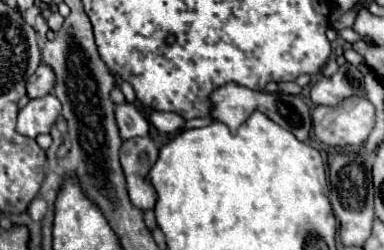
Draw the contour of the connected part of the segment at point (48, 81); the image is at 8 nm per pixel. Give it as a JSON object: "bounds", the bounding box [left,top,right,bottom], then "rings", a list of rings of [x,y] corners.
{"bounds":[26,65,54,99],"rings":[[[40,65],[36,69],[36,73],[30,75],[26,81],[26,91],[28,91],[30,99],[44,97],[46,93],[50,93],[52,87],[54,87],[54,73],[48,65]]]}

